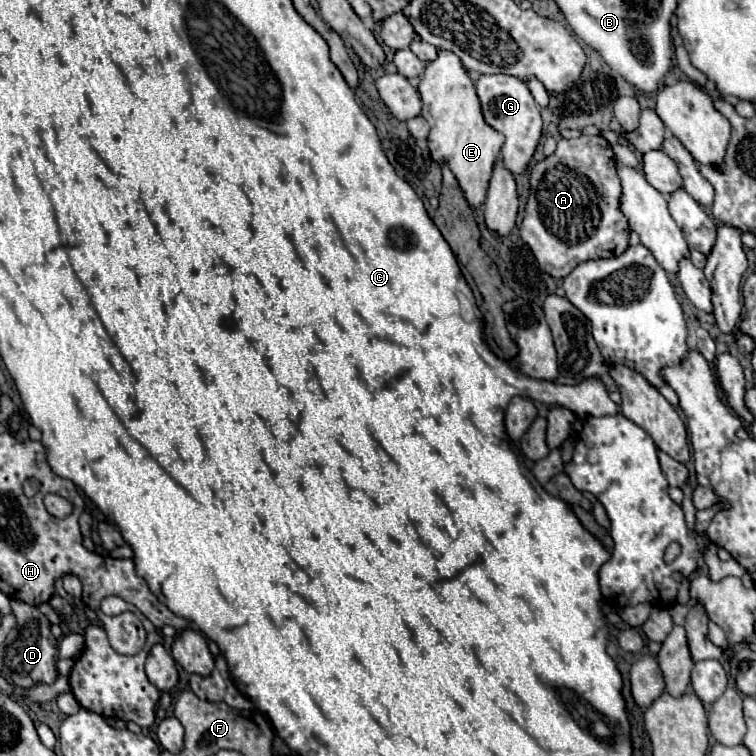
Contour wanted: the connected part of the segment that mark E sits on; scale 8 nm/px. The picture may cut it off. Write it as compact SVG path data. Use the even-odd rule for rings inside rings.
M439 50L437 58L427 64L417 92L423 102L421 116L431 126L429 150L433 160L439 164L447 164L451 168L465 192L467 202L473 208L481 206L485 200L493 164L499 158L499 150L503 146L503 136L501 132L485 124L475 82L469 78L469 72L461 64L459 56L455 56L453 52Z

